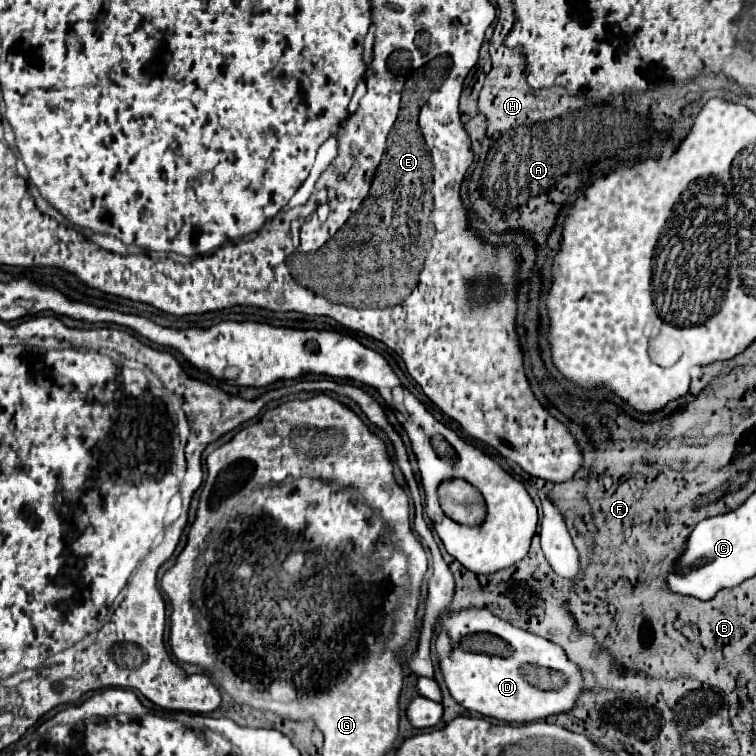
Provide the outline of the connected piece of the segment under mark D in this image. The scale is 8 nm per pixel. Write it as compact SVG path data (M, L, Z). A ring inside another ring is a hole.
M464 608L446 612L438 620L436 660L452 698L466 710L502 722L534 722L570 710L582 692L580 668L570 662L560 646L524 632L494 616L488 608ZM474 634L498 636L510 646L510 656L470 652L468 638Z

